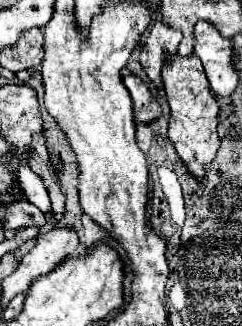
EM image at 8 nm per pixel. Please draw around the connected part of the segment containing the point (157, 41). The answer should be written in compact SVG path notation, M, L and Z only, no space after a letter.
M158 21L154 23L146 43L142 45L140 65L156 87L162 87L162 67L166 65L168 55L176 55L180 39L182 35L178 31L174 31L172 27L162 27Z

